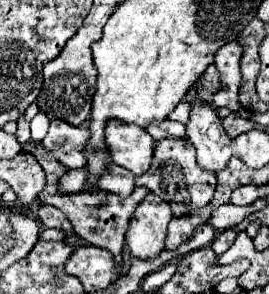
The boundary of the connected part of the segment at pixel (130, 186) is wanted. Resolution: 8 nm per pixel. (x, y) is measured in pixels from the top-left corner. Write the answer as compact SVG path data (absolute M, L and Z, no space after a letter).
M111 163L107 167L107 171L103 173L103 179L99 179L99 187L107 193L127 197L135 189L135 175L131 175L131 171L127 171L127 169Z

